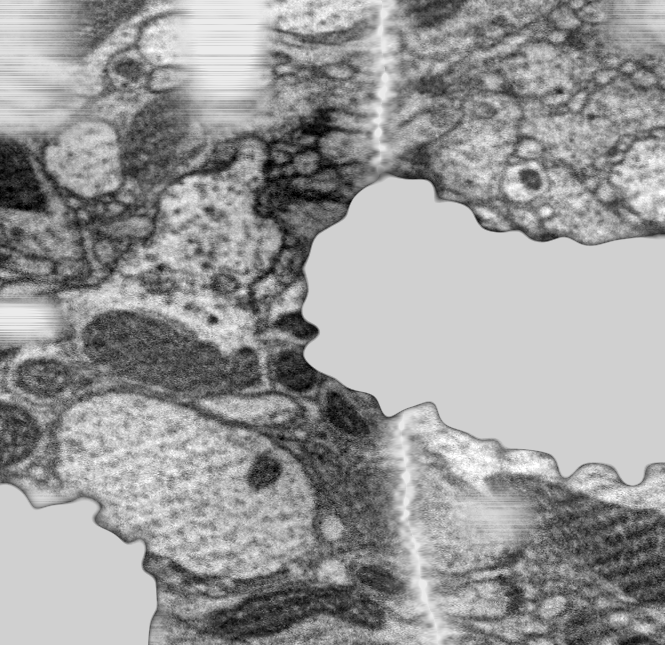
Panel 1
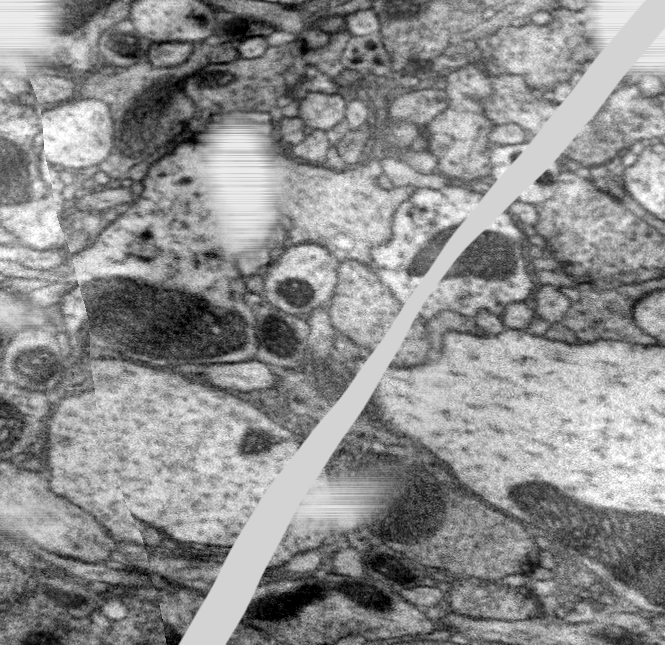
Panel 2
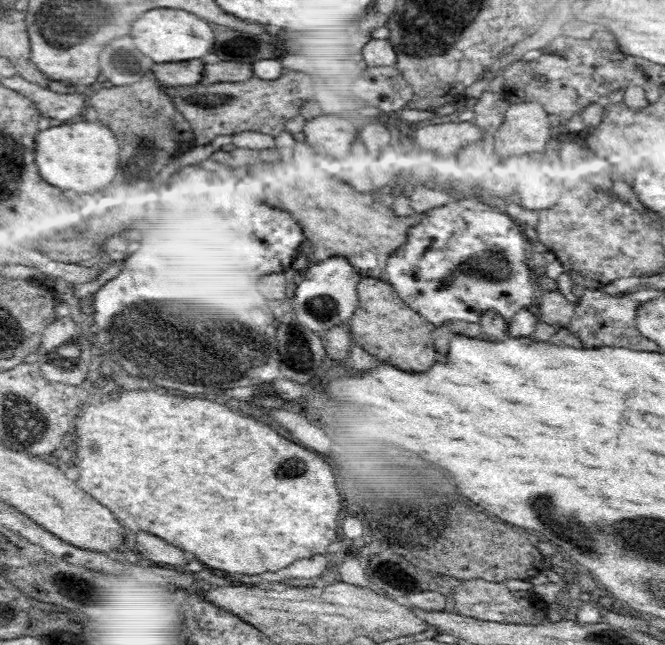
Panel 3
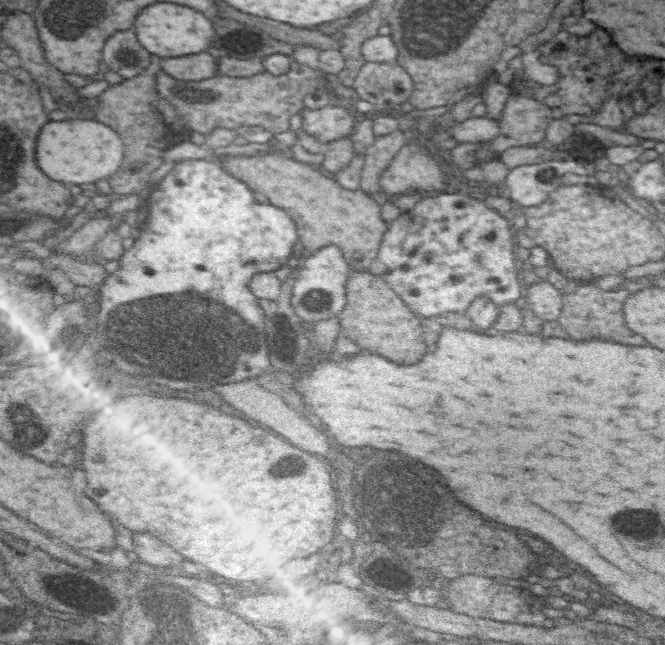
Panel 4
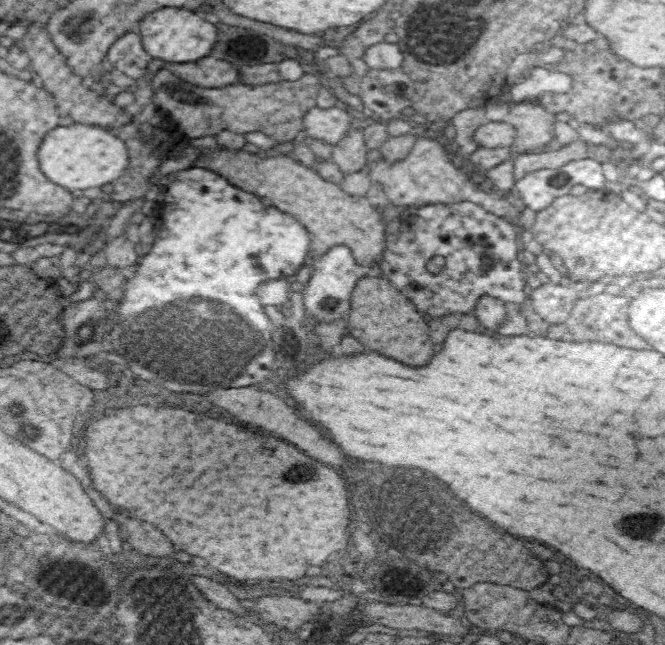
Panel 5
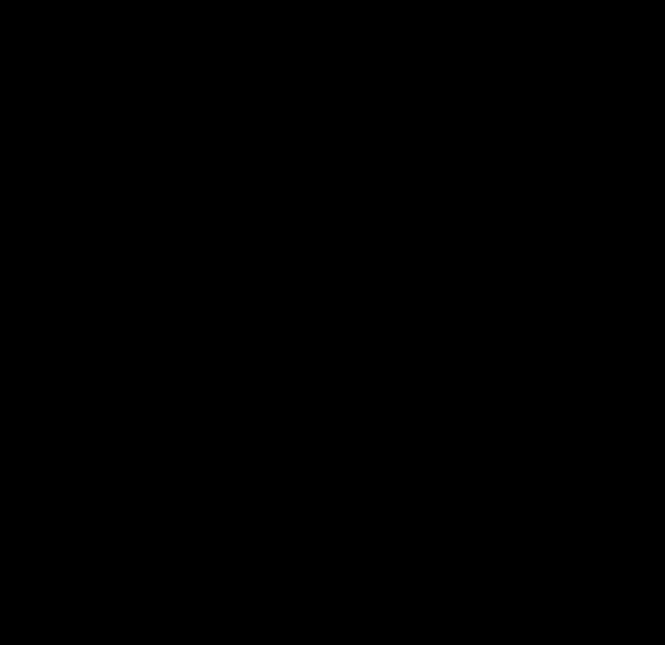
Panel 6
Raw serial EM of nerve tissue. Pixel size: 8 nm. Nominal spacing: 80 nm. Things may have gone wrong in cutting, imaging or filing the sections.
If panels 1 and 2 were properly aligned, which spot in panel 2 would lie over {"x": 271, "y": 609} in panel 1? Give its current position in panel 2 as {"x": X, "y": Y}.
{"x": 281, "y": 597}

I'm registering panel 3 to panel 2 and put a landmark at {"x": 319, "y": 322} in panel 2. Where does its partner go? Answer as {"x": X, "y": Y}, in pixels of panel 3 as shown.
{"x": 338, "y": 341}

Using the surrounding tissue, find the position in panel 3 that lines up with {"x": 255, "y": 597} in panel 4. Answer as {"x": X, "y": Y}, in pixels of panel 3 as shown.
{"x": 256, "y": 592}

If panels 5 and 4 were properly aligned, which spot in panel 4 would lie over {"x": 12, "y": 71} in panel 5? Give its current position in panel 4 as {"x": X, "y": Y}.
{"x": 7, "y": 66}

